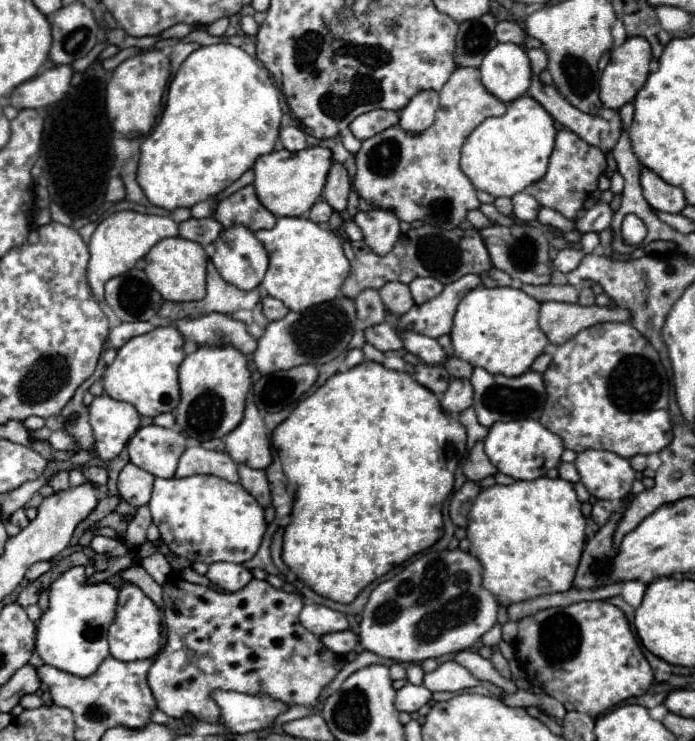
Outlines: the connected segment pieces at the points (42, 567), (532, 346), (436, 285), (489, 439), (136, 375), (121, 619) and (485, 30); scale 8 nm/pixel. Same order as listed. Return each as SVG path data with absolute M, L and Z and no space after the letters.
M36 562L36 564L32 564L30 568L28 568L28 572L26 572L26 580L28 582L32 582L32 580L36 580L38 576L42 576L44 572L48 572L50 570L50 562Z
M484 286L474 288L462 298L454 316L454 326L450 332L454 354L470 362L472 366L480 366L492 374L520 376L530 370L532 362L548 346L548 338L538 326L538 314L540 314L540 302L536 302L532 296L528 296L518 288L484 288Z
M416 278L410 282L410 290L412 290L416 304L424 304L424 302L436 298L444 290L444 284L436 278Z
M514 420L496 422L484 440L484 450L490 462L498 468L498 472L512 476L514 480L536 480L544 476L550 468L560 464L564 444L556 434L548 432L538 420Z
M164 326L148 334L134 336L120 350L116 360L104 372L104 392L114 398L128 402L136 408L140 416L158 416L164 412L174 412L180 402L178 390L178 368L184 360L184 338L176 328Z
M126 582L120 588L116 620L112 622L112 628L108 630L110 654L122 662L152 658L160 650L160 636L162 636L162 612L160 612L160 608L136 584Z
M492 12L480 16L478 20L462 22L458 28L454 50L456 66L478 68L486 52L498 44L494 28L496 28L496 16Z

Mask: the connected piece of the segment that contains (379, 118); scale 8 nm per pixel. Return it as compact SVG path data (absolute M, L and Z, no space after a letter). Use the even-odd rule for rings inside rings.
M370 110L366 114L356 116L354 122L350 124L350 130L358 140L366 140L368 136L374 136L376 132L382 132L384 128L390 128L390 126L398 124L398 120L400 120L398 112Z

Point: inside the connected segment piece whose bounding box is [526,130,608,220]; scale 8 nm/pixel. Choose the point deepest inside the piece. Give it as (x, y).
(574, 169)

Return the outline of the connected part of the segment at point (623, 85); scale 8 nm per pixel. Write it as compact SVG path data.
M626 38L622 46L612 48L608 66L600 78L600 100L606 108L620 110L632 102L648 78L652 50L644 38Z

